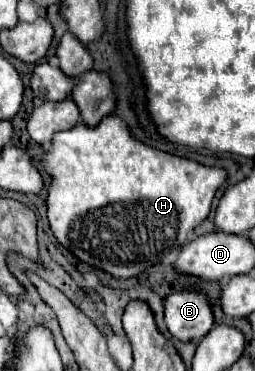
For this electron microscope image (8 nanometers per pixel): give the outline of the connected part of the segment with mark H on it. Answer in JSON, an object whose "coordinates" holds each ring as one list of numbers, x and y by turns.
{"coordinates":[[109,115,99,125,75,125,53,137,53,147,45,155,45,169,53,177,47,197,47,217,57,241,81,261,127,279,157,265,165,255,187,243,187,235,209,215,217,189,227,181,227,171,207,167,187,157,163,153,145,145,129,133,129,125,119,115]]}

